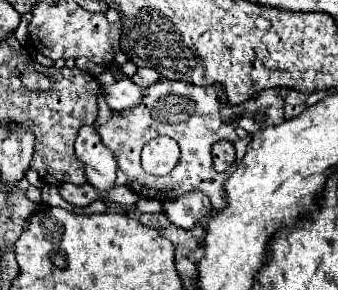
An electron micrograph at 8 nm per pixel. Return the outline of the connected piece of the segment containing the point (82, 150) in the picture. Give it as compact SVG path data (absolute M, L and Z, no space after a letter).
M83 126L77 134L75 140L75 154L77 158L83 162L85 166L85 178L91 186L95 186L97 190L109 190L115 186L115 174L117 174L117 162L113 160L113 152L109 148L103 146L97 130L93 126Z

